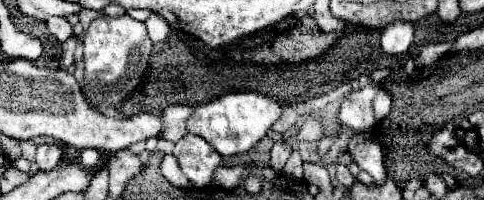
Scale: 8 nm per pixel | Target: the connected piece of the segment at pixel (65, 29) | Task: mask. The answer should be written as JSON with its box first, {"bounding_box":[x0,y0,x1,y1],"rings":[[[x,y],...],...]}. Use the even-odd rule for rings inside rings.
{"bounding_box":[46,16,72,42],"rings":[[[52,16],[52,18],[48,18],[46,20],[46,24],[48,24],[48,30],[60,40],[60,42],[64,42],[66,38],[70,38],[72,36],[72,26],[68,24],[68,20],[66,18],[60,18],[60,16]]]}

